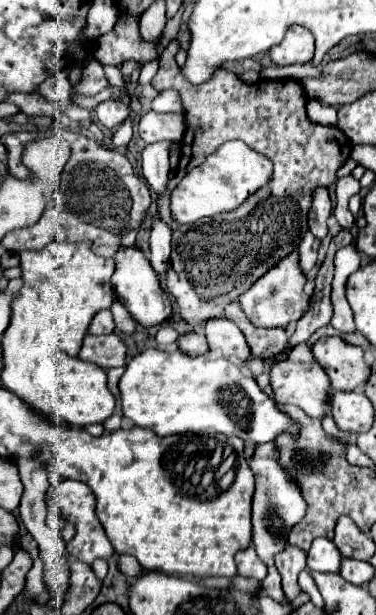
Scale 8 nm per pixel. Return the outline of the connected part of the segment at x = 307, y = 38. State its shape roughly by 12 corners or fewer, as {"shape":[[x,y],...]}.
{"shape":[[291,26],[271,48],[277,66],[307,64],[315,38],[303,26]]}

